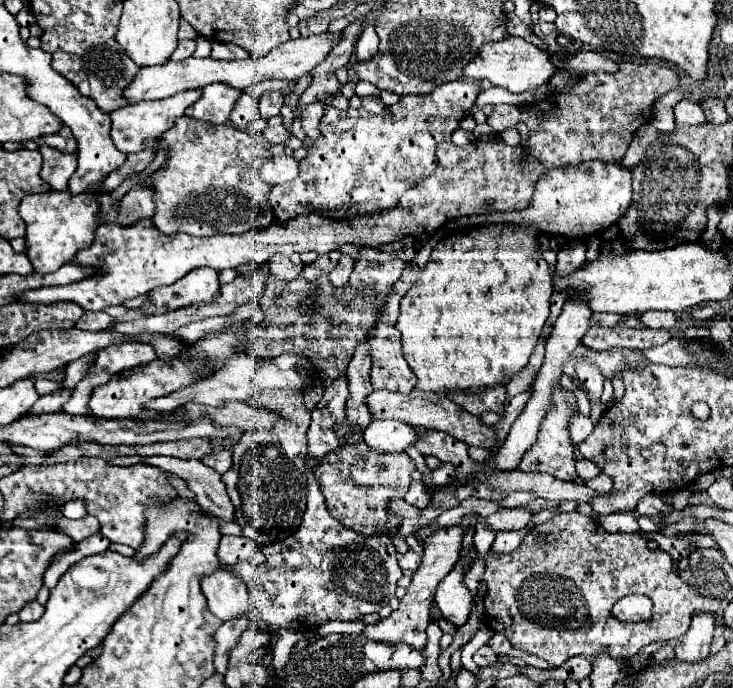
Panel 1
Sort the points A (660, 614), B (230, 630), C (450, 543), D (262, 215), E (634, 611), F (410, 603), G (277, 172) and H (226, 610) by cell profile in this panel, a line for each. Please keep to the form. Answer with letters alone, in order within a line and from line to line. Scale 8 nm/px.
A
B
C F
D
E
G
H

